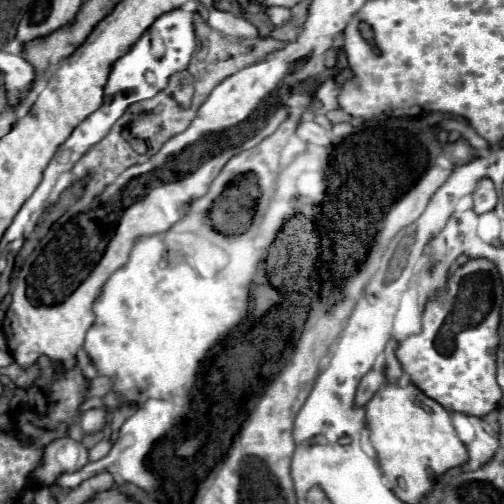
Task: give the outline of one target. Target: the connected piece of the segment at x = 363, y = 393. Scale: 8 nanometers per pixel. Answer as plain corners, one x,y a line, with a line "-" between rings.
370,370
356,392
356,404
358,406
366,406
366,402
372,398
372,394
376,394
376,390
386,382
386,372
384,370

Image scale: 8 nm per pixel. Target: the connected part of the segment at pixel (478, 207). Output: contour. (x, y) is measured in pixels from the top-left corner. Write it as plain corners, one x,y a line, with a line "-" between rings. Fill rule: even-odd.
482,178
478,182
478,188
474,190
474,212
476,214
484,214
484,212
494,210
496,200
498,200
498,196
496,196
492,180
490,178

